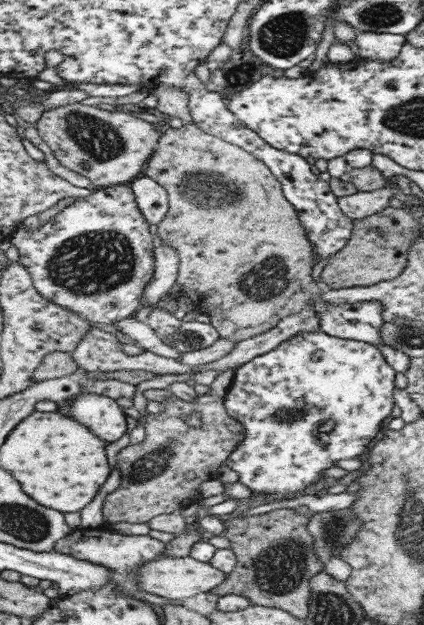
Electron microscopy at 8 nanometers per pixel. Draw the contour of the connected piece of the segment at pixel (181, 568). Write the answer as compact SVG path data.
M190 555L185 557L160 556L153 561L144 562L135 570L138 573L140 591L171 600L182 600L199 595L199 593L210 592L214 587L221 585L228 576L227 573L217 569L214 565L197 561Z

